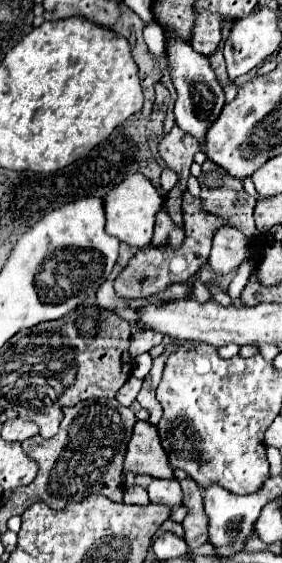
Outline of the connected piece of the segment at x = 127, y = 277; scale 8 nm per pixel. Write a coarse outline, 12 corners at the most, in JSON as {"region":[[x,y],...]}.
{"region":[[183,195],[185,243],[139,249],[115,279],[125,299],[185,283],[227,219]]}

